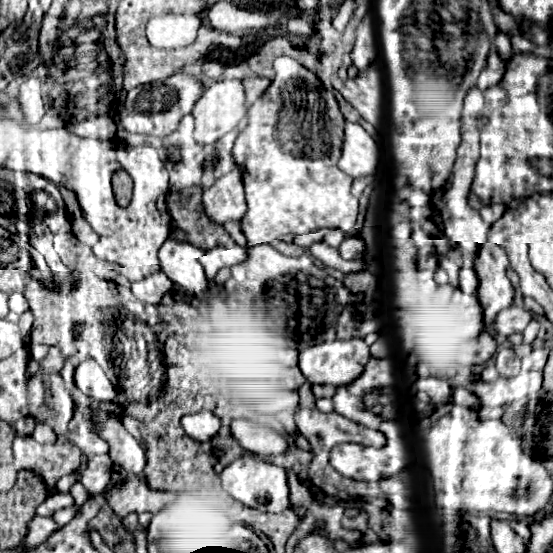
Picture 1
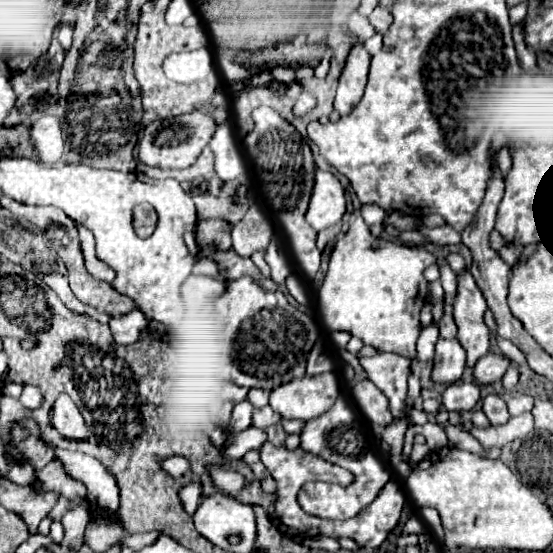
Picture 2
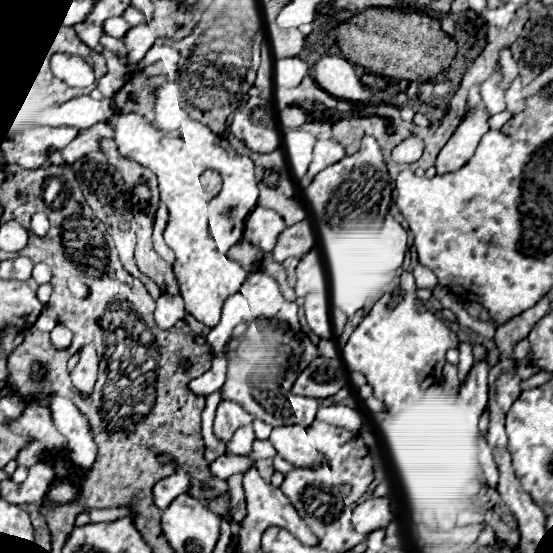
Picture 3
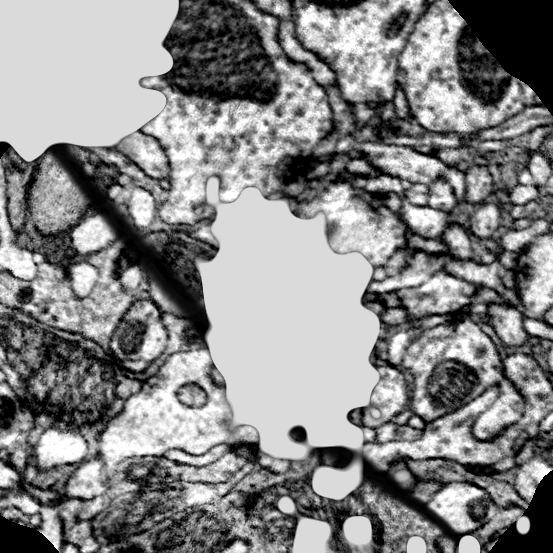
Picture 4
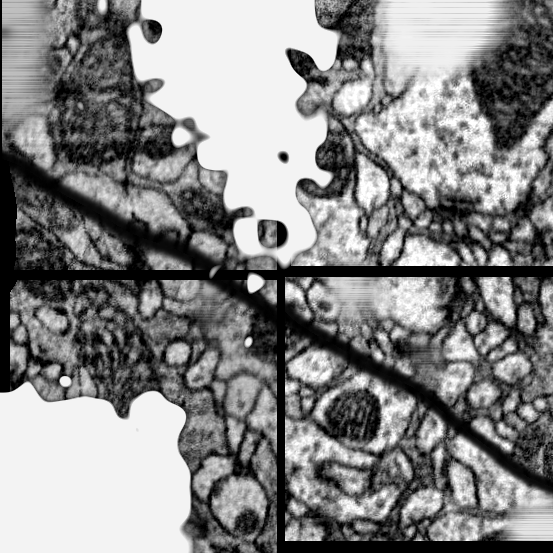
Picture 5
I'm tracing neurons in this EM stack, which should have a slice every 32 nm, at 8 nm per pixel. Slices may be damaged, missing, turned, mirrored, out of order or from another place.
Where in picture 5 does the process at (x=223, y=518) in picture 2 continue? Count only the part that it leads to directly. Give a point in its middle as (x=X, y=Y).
(x=240, y=504)

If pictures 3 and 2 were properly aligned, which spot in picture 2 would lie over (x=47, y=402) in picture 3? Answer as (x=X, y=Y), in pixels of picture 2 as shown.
(x=47, y=459)

